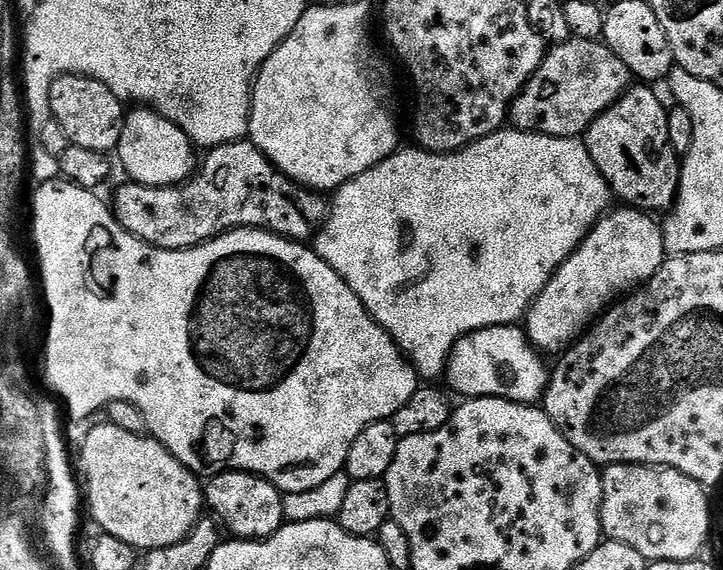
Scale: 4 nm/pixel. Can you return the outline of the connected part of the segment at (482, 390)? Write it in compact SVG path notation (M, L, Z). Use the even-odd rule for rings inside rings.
M503 324L483 328L466 334L452 347L446 369L447 387L460 398L497 396L515 404L535 405L543 401L544 391L548 389L550 368L544 365L543 359L545 357L528 341L523 327Z

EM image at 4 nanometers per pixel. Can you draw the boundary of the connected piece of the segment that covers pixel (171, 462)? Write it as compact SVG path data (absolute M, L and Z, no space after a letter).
M107 422L95 424L91 425L93 428L84 436L78 472L82 477L82 496L86 501L86 510L88 506L97 529L110 533L137 550L165 548L185 540L192 533L192 527L202 519L203 512L200 511L206 508L201 477L182 466L182 462L178 462L178 458L174 458L174 454L153 440L151 435L129 434L127 430Z

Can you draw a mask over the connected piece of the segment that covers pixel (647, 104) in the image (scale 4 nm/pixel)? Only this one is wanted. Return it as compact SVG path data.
M629 87L588 127L582 139L617 201L641 212L664 214L676 202L682 160L670 146L669 109L652 88Z

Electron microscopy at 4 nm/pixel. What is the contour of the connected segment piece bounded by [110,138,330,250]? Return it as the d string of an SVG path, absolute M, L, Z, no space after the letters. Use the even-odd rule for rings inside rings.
M251 139L236 140L233 144L223 144L211 149L203 157L198 171L182 184L170 188L155 188L145 184L124 182L116 192L116 197L110 200L112 213L116 221L130 234L134 234L145 244L162 250L182 250L197 248L215 236L224 232L232 232L235 228L263 228L273 232L275 236L284 236L288 240L308 242L320 231L328 218L330 204L321 193L303 188L293 182L286 174L282 174L268 161L252 144Z

